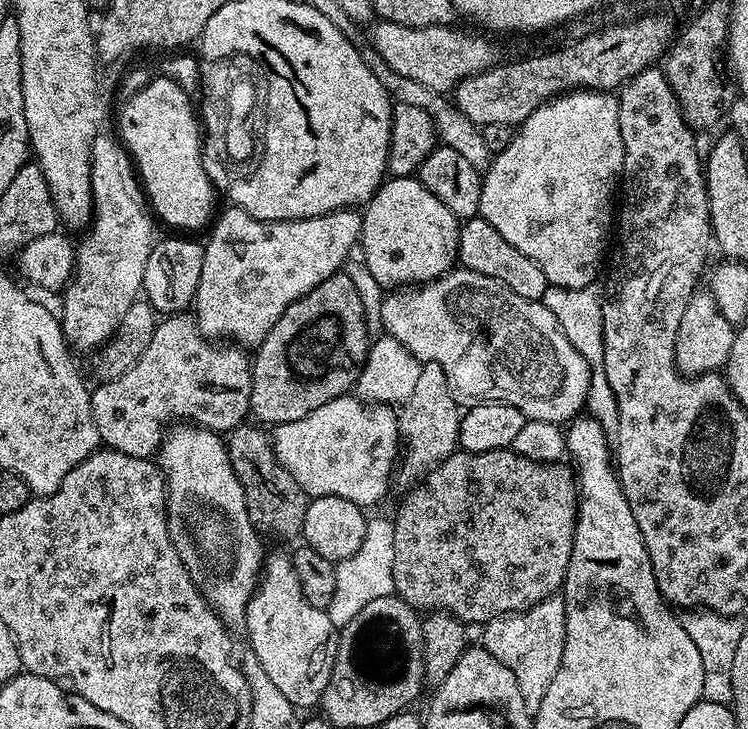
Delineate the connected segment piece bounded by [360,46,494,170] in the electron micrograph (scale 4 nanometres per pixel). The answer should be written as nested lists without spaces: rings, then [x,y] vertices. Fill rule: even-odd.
[[[371,46],[361,47],[360,53],[362,54],[362,62],[366,62],[366,66],[370,66],[374,78],[378,78],[378,82],[382,82],[382,86],[395,103],[418,106],[422,110],[426,110],[426,114],[430,114],[439,143],[443,147],[458,150],[458,154],[462,154],[462,158],[467,158],[470,166],[481,170],[487,169],[488,165],[492,163],[494,154],[486,148],[481,125],[470,122],[470,118],[466,118],[466,114],[459,112],[445,93],[430,90],[430,86],[422,86],[420,82],[414,82],[412,78],[402,78],[402,74],[390,70],[390,66],[386,66],[384,59]]]

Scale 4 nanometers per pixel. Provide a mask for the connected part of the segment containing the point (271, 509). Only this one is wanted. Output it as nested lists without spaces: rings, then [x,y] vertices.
[[[251,423],[239,424],[226,436],[228,455],[234,458],[236,474],[244,488],[246,510],[261,533],[269,532],[284,540],[292,540],[295,536],[297,539],[304,530],[310,497],[302,490],[302,486],[298,486],[298,482],[294,482],[290,470],[282,466],[282,462],[272,451],[269,433],[263,427]]]

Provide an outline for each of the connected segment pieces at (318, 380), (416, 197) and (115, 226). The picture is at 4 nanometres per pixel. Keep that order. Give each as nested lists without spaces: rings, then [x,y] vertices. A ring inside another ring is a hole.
[[[338,271],[330,278],[318,282],[310,294],[286,306],[282,318],[274,322],[274,330],[270,330],[270,334],[266,334],[264,341],[255,349],[256,356],[254,352],[250,360],[251,415],[256,415],[255,419],[264,426],[298,422],[298,418],[306,418],[310,410],[318,410],[318,406],[326,406],[326,402],[351,393],[364,367],[364,361],[368,358],[369,343],[370,329],[364,318],[362,300],[358,298],[358,290],[354,290],[354,282],[350,282],[347,271]]]
[[[415,175],[385,179],[362,208],[358,241],[359,251],[364,251],[362,263],[384,290],[427,284],[457,263],[460,226],[461,221]]]
[[[115,135],[97,136],[92,147],[92,211],[94,213],[88,237],[84,244],[77,243],[76,266],[68,287],[63,289],[62,314],[59,316],[60,327],[64,330],[64,339],[69,349],[80,352],[92,352],[103,348],[105,342],[116,333],[122,318],[130,310],[132,303],[141,295],[146,274],[146,258],[154,243],[152,236],[153,213],[146,199],[146,193],[138,179],[138,173],[128,154],[127,148]]]

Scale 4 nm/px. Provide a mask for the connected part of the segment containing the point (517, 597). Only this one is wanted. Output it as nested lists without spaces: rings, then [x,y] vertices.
[[[499,448],[489,452],[455,450],[439,465],[432,468],[415,486],[409,487],[392,520],[394,526],[394,586],[400,596],[412,608],[421,613],[449,612],[465,625],[483,626],[495,616],[507,616],[509,612],[524,612],[538,602],[557,595],[564,587],[566,570],[570,566],[570,554],[576,533],[576,506],[578,480],[573,469],[564,462],[542,464],[539,460],[522,458],[511,448]]]

